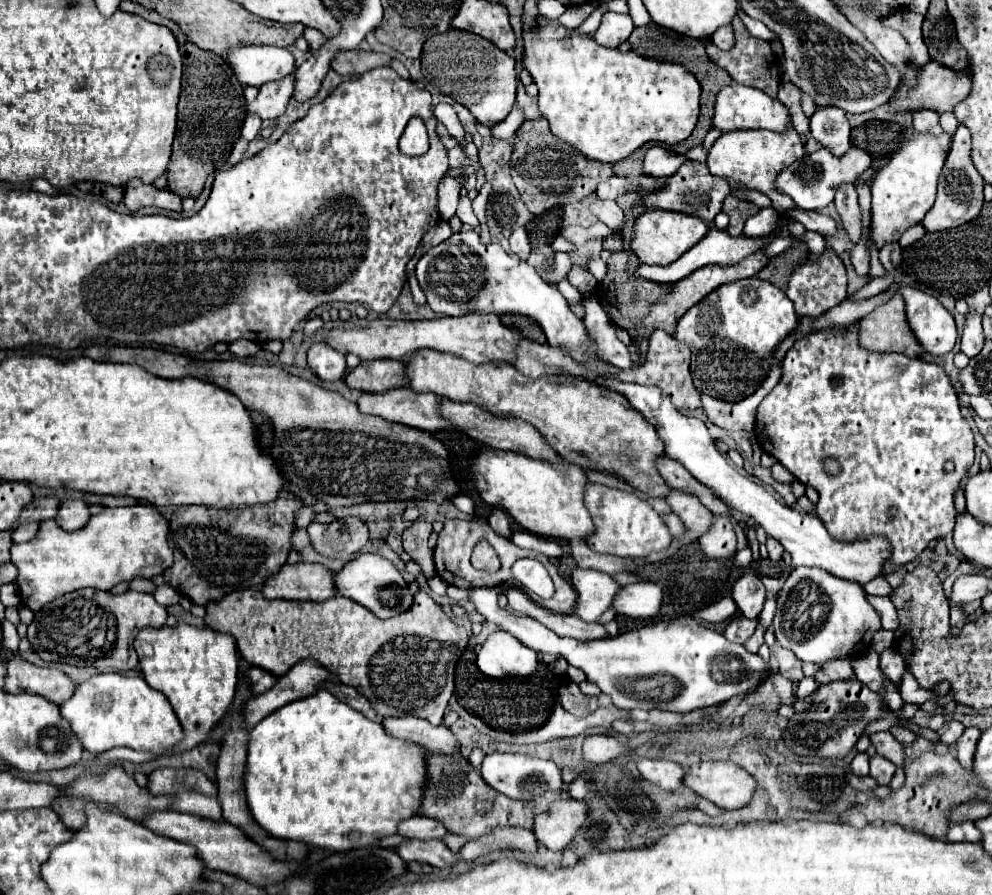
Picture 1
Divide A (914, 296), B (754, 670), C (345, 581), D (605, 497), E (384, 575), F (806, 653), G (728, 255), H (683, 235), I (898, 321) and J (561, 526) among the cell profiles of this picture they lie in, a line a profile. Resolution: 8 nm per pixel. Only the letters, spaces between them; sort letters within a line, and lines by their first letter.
A
B
C E
D
F
G
H
I
J

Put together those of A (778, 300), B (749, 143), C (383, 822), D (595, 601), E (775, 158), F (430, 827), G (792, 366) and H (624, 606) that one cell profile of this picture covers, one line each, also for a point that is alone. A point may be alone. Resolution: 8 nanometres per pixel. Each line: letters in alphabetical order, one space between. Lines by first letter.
A
B E
C
D
F
G
H

